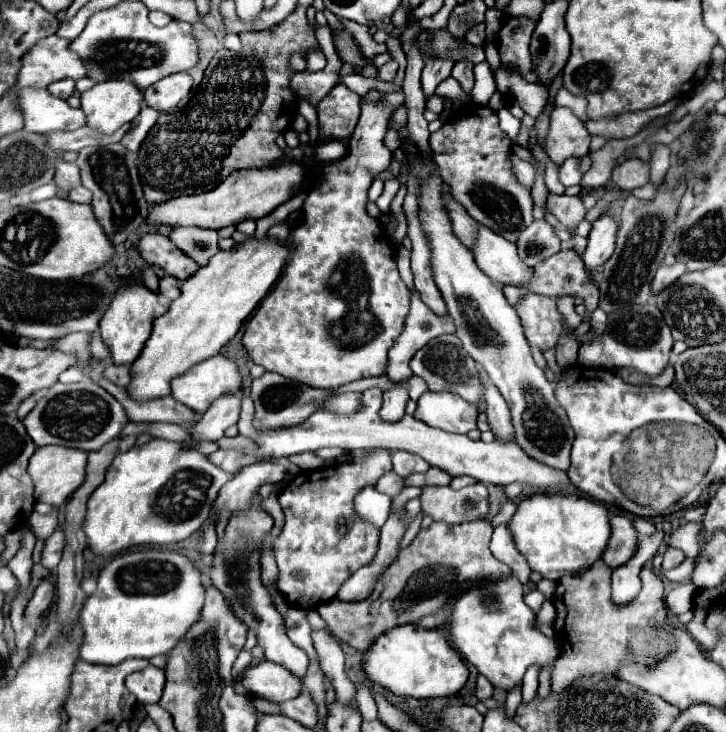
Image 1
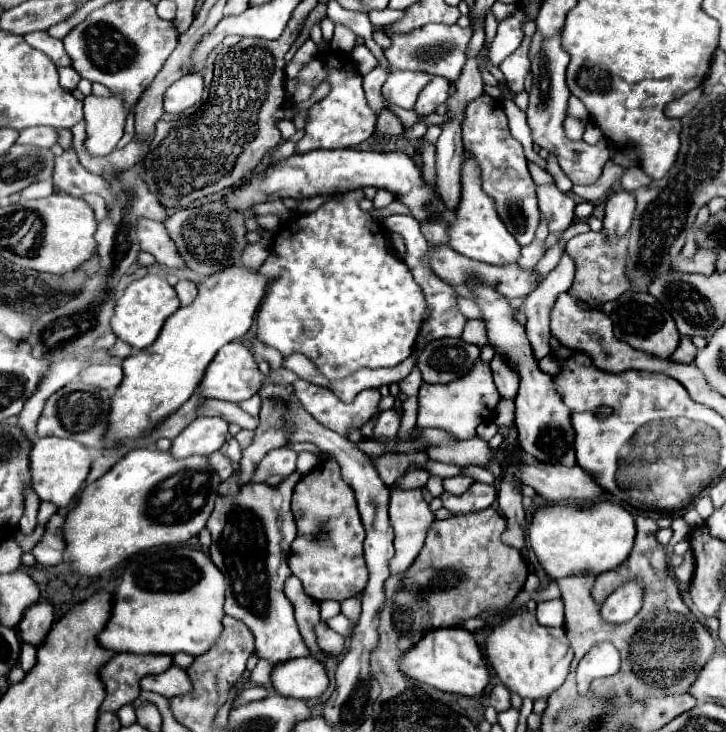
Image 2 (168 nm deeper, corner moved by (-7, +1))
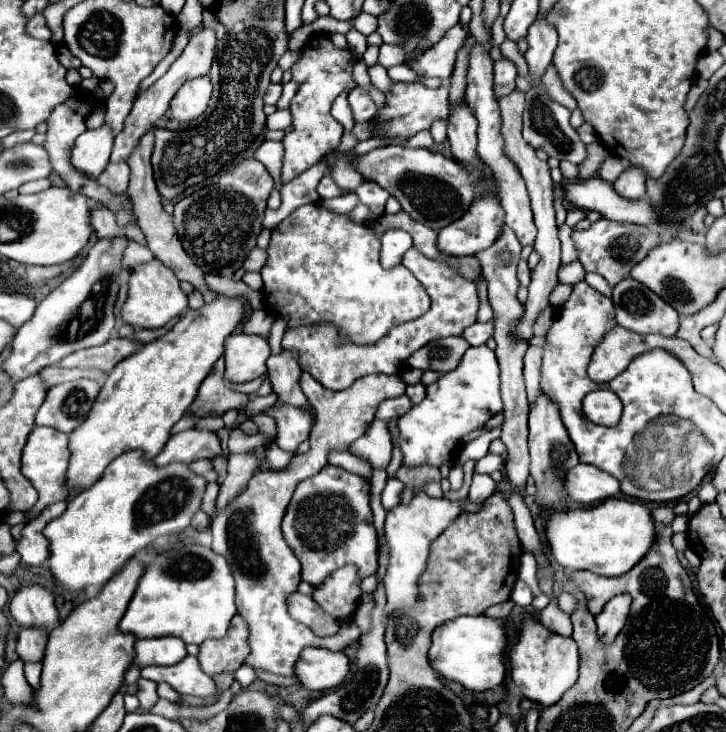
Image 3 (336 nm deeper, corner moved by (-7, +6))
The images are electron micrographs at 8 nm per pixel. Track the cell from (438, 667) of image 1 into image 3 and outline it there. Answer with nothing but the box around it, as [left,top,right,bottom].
[430,615,506,691]

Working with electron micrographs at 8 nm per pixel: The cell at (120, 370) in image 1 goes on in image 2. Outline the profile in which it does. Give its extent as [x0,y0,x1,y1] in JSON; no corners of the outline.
[80,362,122,390]

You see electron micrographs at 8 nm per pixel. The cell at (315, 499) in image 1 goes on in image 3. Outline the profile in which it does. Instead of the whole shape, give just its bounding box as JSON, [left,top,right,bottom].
[284,465,378,587]

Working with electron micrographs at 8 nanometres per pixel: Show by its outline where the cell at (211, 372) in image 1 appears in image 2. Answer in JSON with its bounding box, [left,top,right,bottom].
[198,342,262,402]

